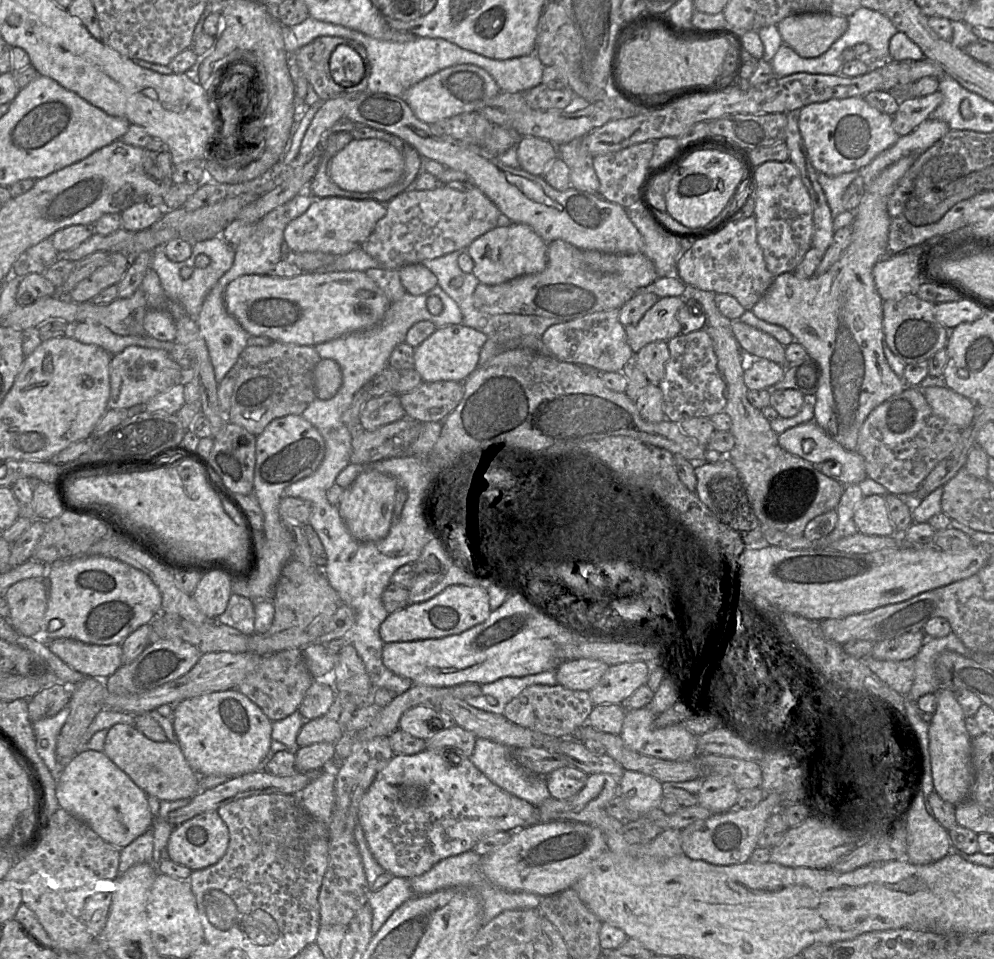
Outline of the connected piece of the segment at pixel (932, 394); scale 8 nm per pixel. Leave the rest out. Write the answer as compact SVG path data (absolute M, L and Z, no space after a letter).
M928 387L924 396L933 412L963 430L973 421L976 404L948 387Z

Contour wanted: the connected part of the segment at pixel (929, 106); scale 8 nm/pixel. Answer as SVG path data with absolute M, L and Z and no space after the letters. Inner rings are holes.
M936 91L923 97L901 98L898 110L892 115L893 130L903 136L912 132L941 104L943 96Z

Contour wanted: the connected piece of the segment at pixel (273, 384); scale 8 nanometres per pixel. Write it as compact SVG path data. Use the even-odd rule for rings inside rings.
M273 341L268 346L247 345L239 355L228 422L259 435L275 418L301 415L316 398L313 371L321 357L313 346Z

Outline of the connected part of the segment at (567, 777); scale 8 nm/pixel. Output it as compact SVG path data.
M567 766L545 775L551 797L565 800L576 796L585 786L588 776L584 771Z

